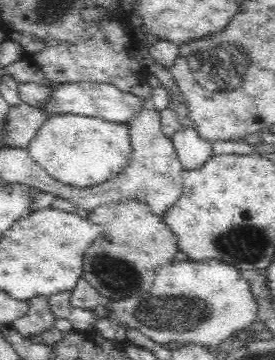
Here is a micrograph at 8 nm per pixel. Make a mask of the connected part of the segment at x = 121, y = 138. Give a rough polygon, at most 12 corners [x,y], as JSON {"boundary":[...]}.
{"boundary":[[50,115],[26,148],[81,188],[122,173],[127,125]]}

